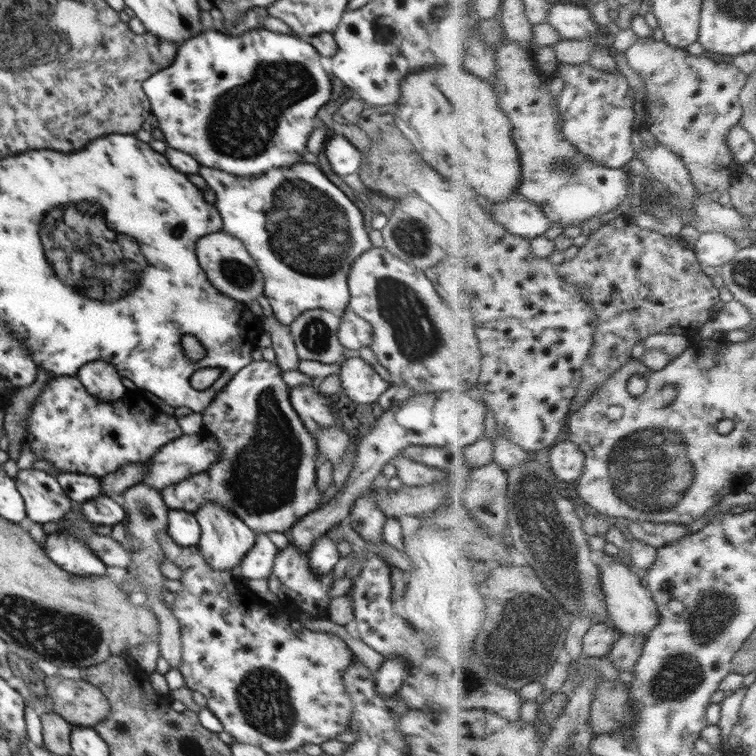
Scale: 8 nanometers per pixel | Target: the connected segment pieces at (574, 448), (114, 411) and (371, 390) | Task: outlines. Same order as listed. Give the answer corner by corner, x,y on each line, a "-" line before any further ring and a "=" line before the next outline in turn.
567,437
552,446
551,466
564,484
568,480
576,484
582,478
587,470
587,460
588,456
581,446
=
59,376
46,382
28,414
27,432
28,435
22,442
32,447
38,460
48,460
57,474
73,472
96,478
114,472
128,463
145,461
158,452
160,447
183,435
174,414
155,406
140,391
126,392
114,401
100,401
86,391
78,377
72,376
=
356,353
347,356
342,362
339,378
342,392
358,404
377,404
379,396
390,386
371,364

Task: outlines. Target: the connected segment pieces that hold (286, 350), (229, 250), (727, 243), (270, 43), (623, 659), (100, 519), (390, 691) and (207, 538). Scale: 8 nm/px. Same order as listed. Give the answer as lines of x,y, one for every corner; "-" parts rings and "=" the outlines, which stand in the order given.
274,316
263,320
263,330
272,339
272,349
276,355
276,362
281,371
298,370
299,356
289,330
289,325
283,325
=
223,231
202,236
198,242
196,242
196,254
198,254
198,261
200,262
200,266
204,268
208,280
210,280
220,292
224,292
224,294
228,294
228,296
242,303
254,299
258,300
260,295
264,295
264,280
262,274
259,272
255,261
246,250
246,247
244,247
244,244
240,240
236,240
234,236
230,236
230,234
=
708,232
701,234
695,251
704,266
723,268
736,258
740,252
737,240
724,232
=
258,28
248,30
238,36
232,36
221,30
200,32
188,38
187,41
178,45
176,58
166,68
160,70
156,74
149,76
143,82
143,91
148,97
151,104
151,112
158,120
158,128
163,130
165,142
168,147
189,154
197,160
201,166
208,168
220,169
234,176
248,176
248,178
256,178
264,172
268,172
272,168
282,168
282,166
292,166
298,162
304,162
304,154
308,152
306,144
310,132
314,130
314,124
317,124
316,113
332,96
332,84
330,77
322,68
320,61
321,55
308,42
301,40
297,35
282,34
273,32
268,29
=
650,634
623,635
619,638
611,655
613,664
624,672
636,671
636,666
645,651
=
98,495
90,498
80,505
80,514
90,524
114,526
123,522
127,512
116,497
=
394,656
394,658
386,658
377,672
372,676
373,684
379,696
389,698
398,694
402,682
408,674
408,662
=
218,503
202,504
194,516
202,530
200,541
196,545
200,548
204,560
214,570
237,571
240,562
256,542
256,535
252,532
252,528
248,528
248,524
244,520
240,520
240,517
236,516
234,512
230,512
228,508
220,506

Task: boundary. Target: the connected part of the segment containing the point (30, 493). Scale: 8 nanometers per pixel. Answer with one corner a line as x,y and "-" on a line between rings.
34,468
20,470
15,484
25,502
30,520
48,528
70,514
73,501
56,478
46,471

